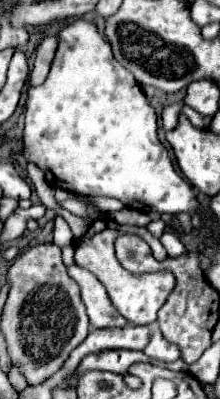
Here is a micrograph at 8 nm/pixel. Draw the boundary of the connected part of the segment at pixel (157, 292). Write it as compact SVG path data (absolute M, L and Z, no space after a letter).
M102 217L102 219L96 219L90 227L106 227L98 233L94 233L92 229L88 229L80 239L76 239L74 243L74 249L76 249L76 263L84 269L88 269L90 273L94 273L98 277L98 281L106 287L110 299L112 299L112 305L118 309L120 315L124 315L130 323L134 325L150 325L156 321L156 313L158 309L166 303L168 295L174 291L176 287L176 277L172 275L172 271L160 271L156 273L145 273L141 275L135 275L130 271L124 271L124 267L120 265L120 261L116 259L114 255L114 241L118 235L122 233L134 233L138 237L144 237L144 241L150 245L152 253L156 255L166 255L166 249L162 247L160 239L156 239L154 235L148 233L146 227L128 227L128 225L118 225L114 219L110 217Z

